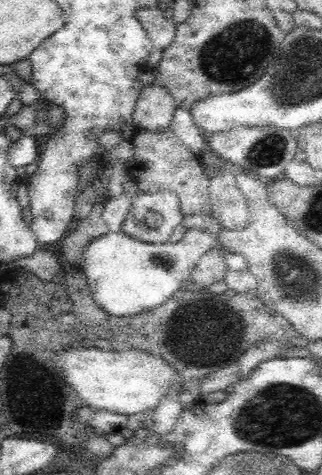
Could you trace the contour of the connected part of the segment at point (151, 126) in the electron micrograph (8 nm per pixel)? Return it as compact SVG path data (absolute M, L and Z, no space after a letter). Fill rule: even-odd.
M153 83L139 89L141 93L131 116L133 124L150 132L162 132L169 127L177 109L174 97L167 88Z

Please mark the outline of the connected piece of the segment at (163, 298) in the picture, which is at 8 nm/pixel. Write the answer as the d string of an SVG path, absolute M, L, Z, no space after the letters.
M188 228L179 242L159 244L141 242L122 230L108 232L86 248L83 276L97 307L108 315L141 314L165 304L182 289L200 258L215 246L217 240L210 231L194 228Z

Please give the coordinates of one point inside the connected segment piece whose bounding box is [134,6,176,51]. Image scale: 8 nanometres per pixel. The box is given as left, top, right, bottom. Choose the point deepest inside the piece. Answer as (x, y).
(161, 30)

